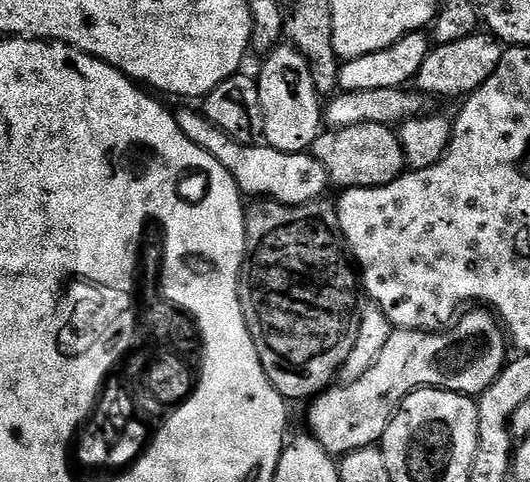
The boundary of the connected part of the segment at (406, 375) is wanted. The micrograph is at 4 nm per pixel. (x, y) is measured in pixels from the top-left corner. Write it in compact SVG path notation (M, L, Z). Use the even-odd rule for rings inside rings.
M473 307L465 312L448 331L394 331L383 346L383 355L379 355L367 375L334 384L312 398L308 406L311 436L334 458L340 459L359 447L377 445L397 414L401 400L417 389L446 389L465 397L480 397L505 370L510 346L500 320L490 310Z

